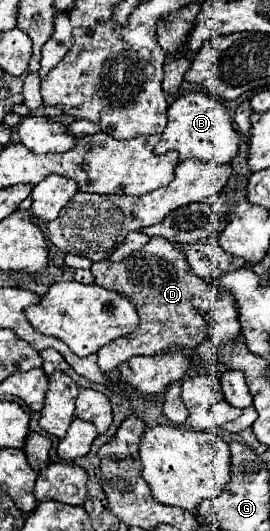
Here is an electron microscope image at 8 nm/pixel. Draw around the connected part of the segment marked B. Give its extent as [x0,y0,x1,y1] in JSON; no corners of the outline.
[153,91,239,165]

